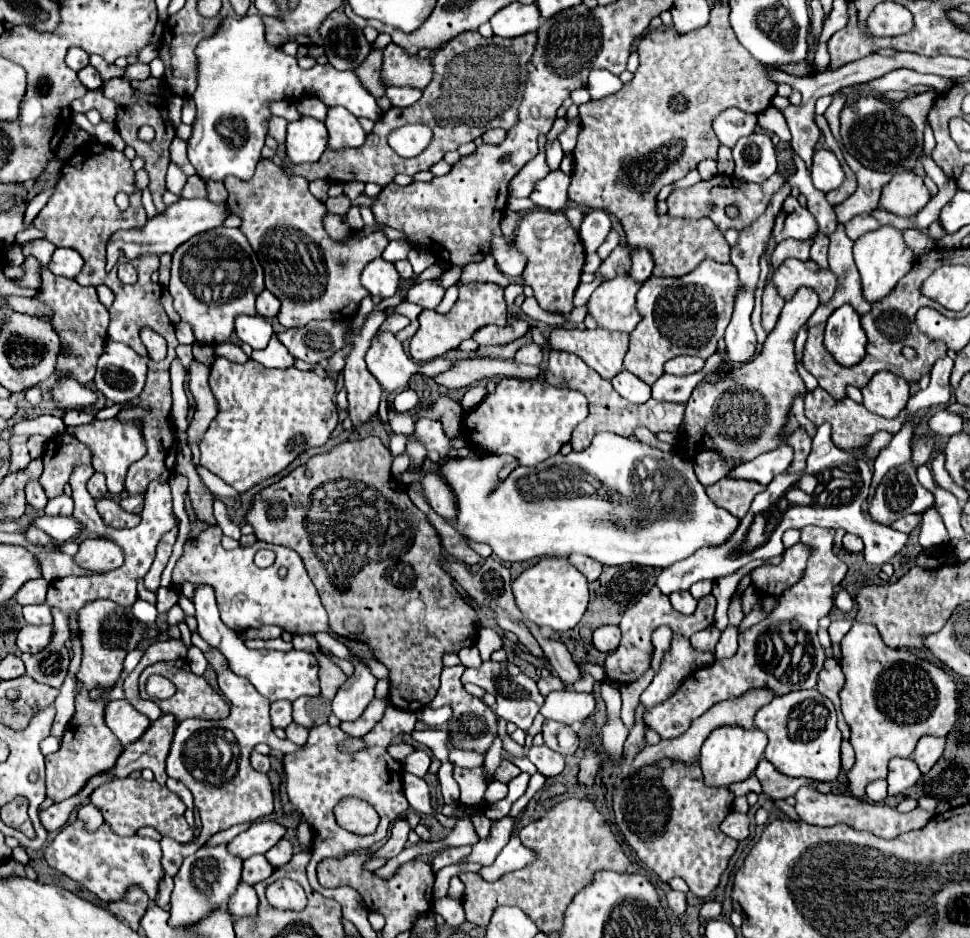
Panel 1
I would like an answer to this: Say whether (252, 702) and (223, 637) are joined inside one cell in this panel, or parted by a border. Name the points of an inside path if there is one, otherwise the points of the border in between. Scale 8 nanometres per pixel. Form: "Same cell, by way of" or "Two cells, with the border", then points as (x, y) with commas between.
Two cells, with the border (213, 647), (223, 654), (223, 657), (227, 660), (227, 665), (229, 665), (230, 670), (236, 676), (248, 679), (254, 685), (254, 688), (271, 703)

